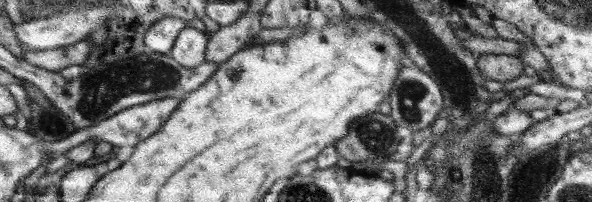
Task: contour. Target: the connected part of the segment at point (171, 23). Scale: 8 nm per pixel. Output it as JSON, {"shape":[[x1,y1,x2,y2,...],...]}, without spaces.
{"shape":[[176,16,161,17,154,25,151,25,144,36,144,44,148,51,167,54,173,47,178,34,188,26,192,26,201,32,209,32,201,19,184,21]]}

